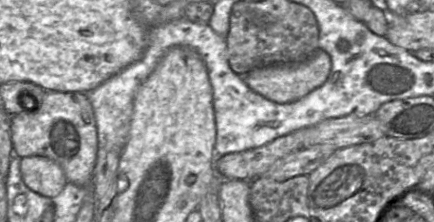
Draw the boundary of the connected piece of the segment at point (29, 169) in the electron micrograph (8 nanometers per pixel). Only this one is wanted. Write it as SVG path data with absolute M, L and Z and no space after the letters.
M44 156L21 158L20 171L25 185L46 197L59 195L68 182L61 166Z

